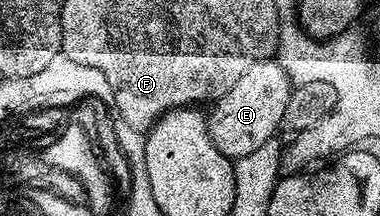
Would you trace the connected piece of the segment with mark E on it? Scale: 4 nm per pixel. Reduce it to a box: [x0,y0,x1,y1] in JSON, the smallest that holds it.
[206,57,292,160]

